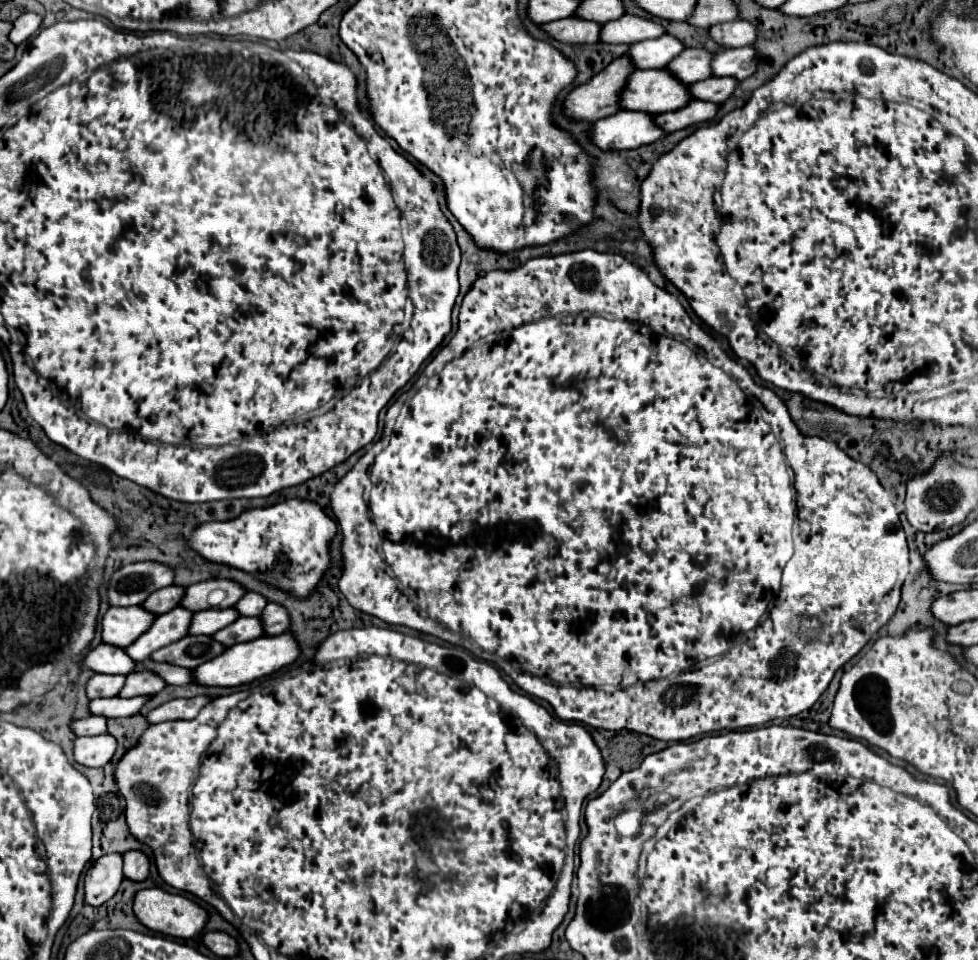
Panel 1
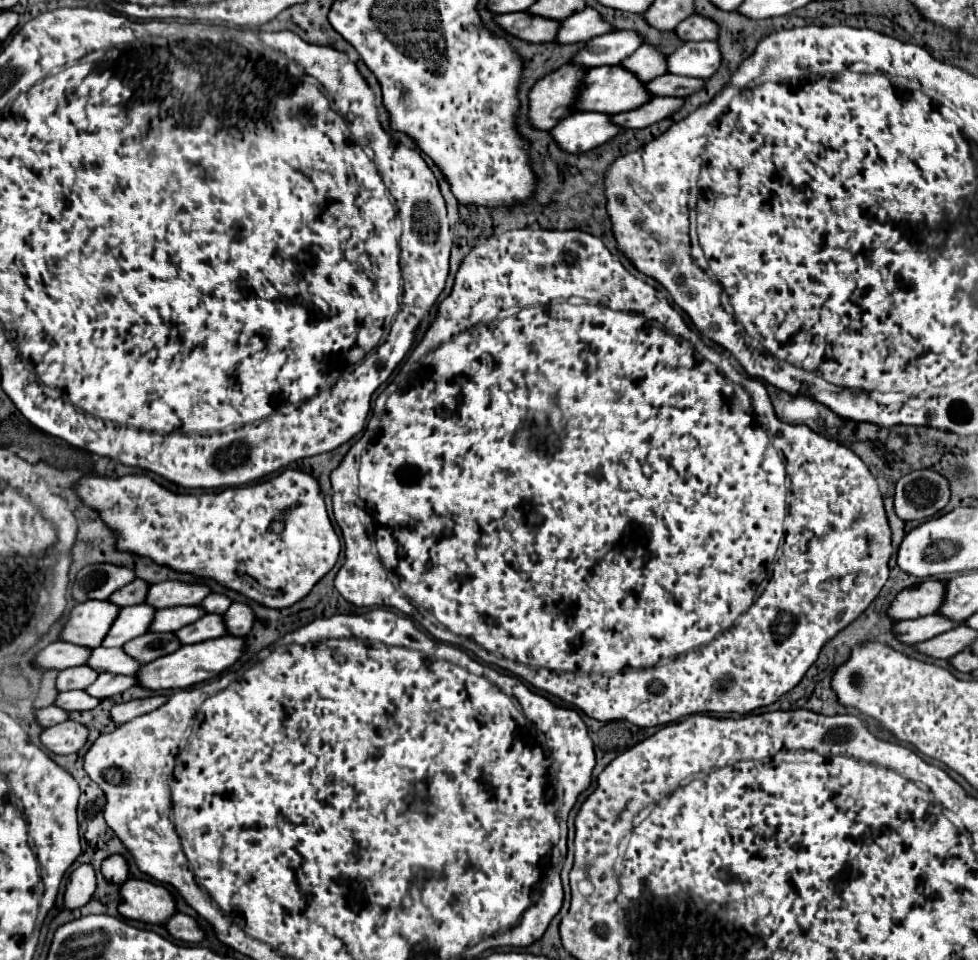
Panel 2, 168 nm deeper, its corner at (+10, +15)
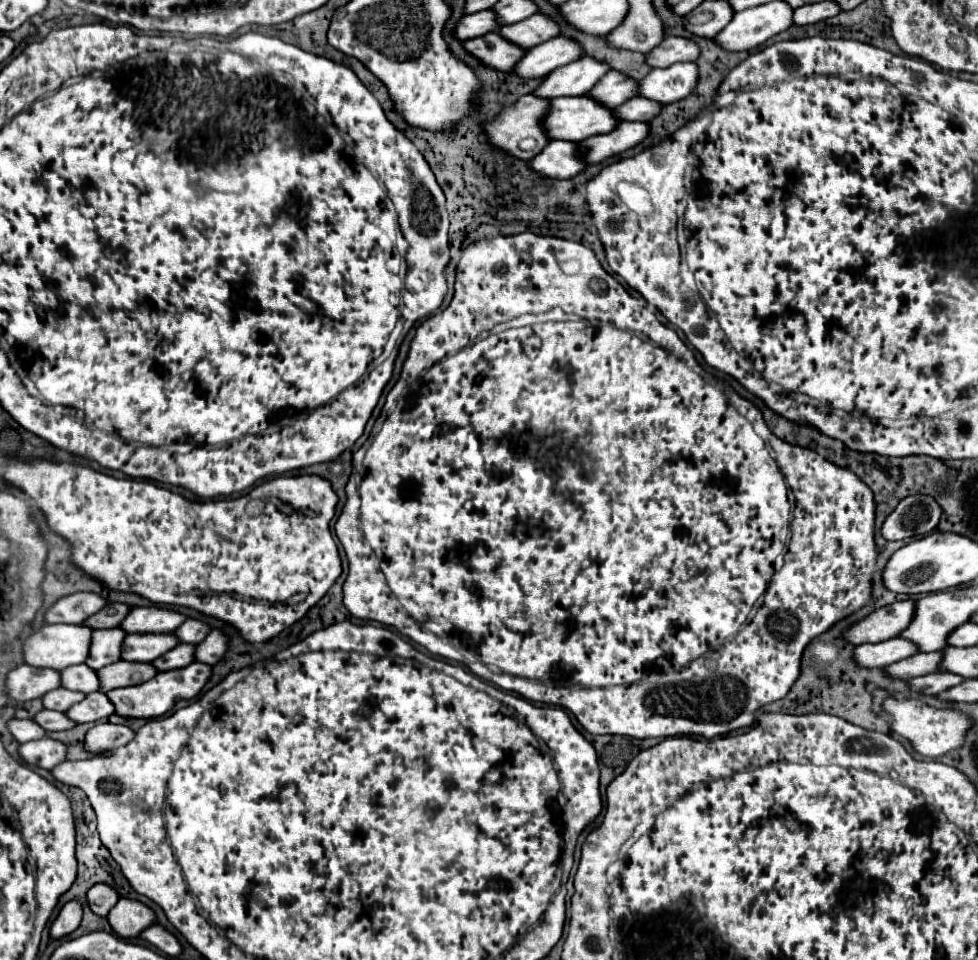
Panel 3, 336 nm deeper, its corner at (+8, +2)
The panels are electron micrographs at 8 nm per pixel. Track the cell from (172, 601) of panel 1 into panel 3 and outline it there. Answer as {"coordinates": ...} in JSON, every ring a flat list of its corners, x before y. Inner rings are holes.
{"coordinates":[[107,604,107,606,103,606,103,610,99,610,99,614,93,614,83,624,93,626,93,630,97,630,97,628,117,628,119,622,127,616,127,612,129,612,129,606,125,606,125,604]]}

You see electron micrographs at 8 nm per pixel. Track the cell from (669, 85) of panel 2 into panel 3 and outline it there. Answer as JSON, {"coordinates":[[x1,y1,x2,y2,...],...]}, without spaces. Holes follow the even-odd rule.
{"coordinates":[[631,98,621,106,613,108,615,118,621,122,649,122,655,114,659,114,659,102,647,102,647,98]]}

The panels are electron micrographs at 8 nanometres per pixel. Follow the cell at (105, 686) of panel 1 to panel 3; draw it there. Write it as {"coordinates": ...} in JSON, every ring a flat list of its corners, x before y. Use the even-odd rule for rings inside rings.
{"coordinates":[[57,688,57,690,51,690,43,696,43,706,49,710,57,710,57,712,65,712,67,708,71,708,73,704,81,702,85,696,81,692,71,692,71,690,65,690,65,688]]}

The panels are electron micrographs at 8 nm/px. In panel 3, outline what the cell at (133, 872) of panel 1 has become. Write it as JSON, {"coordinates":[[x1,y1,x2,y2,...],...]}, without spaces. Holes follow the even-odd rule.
{"coordinates":[[95,884,89,892,87,892,87,902,89,908,93,910,93,914,97,916,107,916,109,910,117,904,119,896,113,888,105,886,105,884]]}

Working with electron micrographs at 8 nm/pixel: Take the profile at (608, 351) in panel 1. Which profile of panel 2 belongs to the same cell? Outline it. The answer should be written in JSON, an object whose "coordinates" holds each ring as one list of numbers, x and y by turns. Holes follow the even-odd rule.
{"coordinates":[[521,229,521,231,505,231,501,235,493,235,483,245,477,245,477,249,473,247,471,253,463,259,463,265,457,271,451,295,441,301,437,319,431,323,431,327,427,329,423,341,413,349,411,357,405,361,405,365,401,367,401,371,397,373,397,377,393,381,397,381,397,385,391,383,384,391,383,398,389,396,387,403,380,403,380,406,385,405,385,413,381,417,379,431,377,431,375,439,367,445,365,453,361,455,357,481,333,481,333,475,331,475,331,485,333,485,333,495,335,495,335,499,333,499,333,513,335,513,337,525,341,527,343,541,345,541,345,565,339,569,339,573,335,577,337,591,343,595,343,599,347,599,349,603,353,603,357,607,393,607,393,609,399,609,407,617,419,621,435,639,445,641,445,643,453,643,453,645,459,645,463,649,473,651,485,663,499,665,501,669,505,669,505,671,525,679,533,687,537,687,541,691,547,691,553,697,559,697,561,701,581,709,585,715,589,715,589,717,593,717,597,721,623,719,623,721,629,721,629,723,633,723,637,727,655,727,663,726,665,723,673,723,673,721,677,721,681,717,687,717,687,715,693,715,693,713,741,713,741,715,745,715,745,713,751,713,753,709,771,705,781,695,789,693,793,687,799,685,799,681,805,677,807,669,817,661,821,649,841,629,845,629,845,625,851,625,873,603,873,599,879,595,881,587,889,579,889,559,891,559,891,553,893,553,893,547,891,547,891,527,887,523,887,515,885,515,885,507,883,507,883,495,879,491,877,479,871,475,867,465,851,449,839,445,837,441,829,441,829,439,817,435,807,425,787,425,787,423,781,423,779,417,773,411,773,405,769,401,765,385,759,379,755,379,755,377,741,375,739,371,735,371,735,367,729,363,729,359,723,353,719,353,717,349,705,345,703,339,697,337,697,333,691,331,687,327,687,323,683,321,683,317,671,307,671,303,667,301,663,291,659,291,657,287,645,283,643,279,639,279,631,271,627,271,623,267,623,263,605,247,605,243,599,237,591,235,591,233,577,231,577,229,571,229,571,231],[783,520,785,531,787,531,785,533,785,543,781,544,783,545,783,557,779,558,777,565,773,567,773,575,769,577,767,587,755,599,757,587,767,579,769,567,771,567,779,547,779,541,784,536]]}

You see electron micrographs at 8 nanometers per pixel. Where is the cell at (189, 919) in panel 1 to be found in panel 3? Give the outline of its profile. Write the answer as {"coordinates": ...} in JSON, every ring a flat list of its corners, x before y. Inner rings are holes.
{"coordinates":[[119,898,119,902,107,914,107,920,119,938,135,938,141,934,141,930,155,922,155,914,137,900]]}

